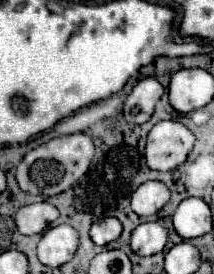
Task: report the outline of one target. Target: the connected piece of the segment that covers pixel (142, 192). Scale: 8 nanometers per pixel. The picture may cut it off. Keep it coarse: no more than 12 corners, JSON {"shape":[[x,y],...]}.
{"shape":[[145,182],[131,196],[139,216],[153,216],[169,202],[163,182]]}

